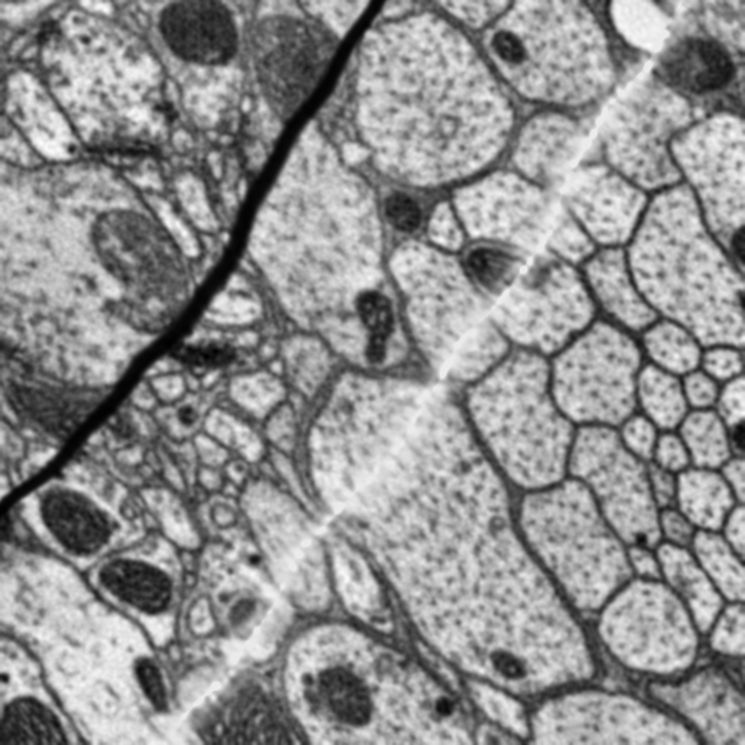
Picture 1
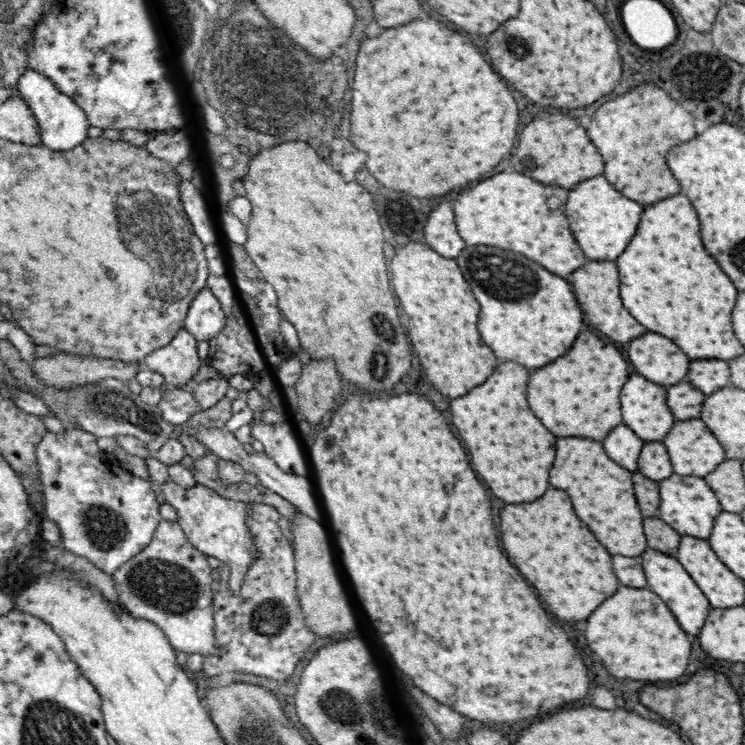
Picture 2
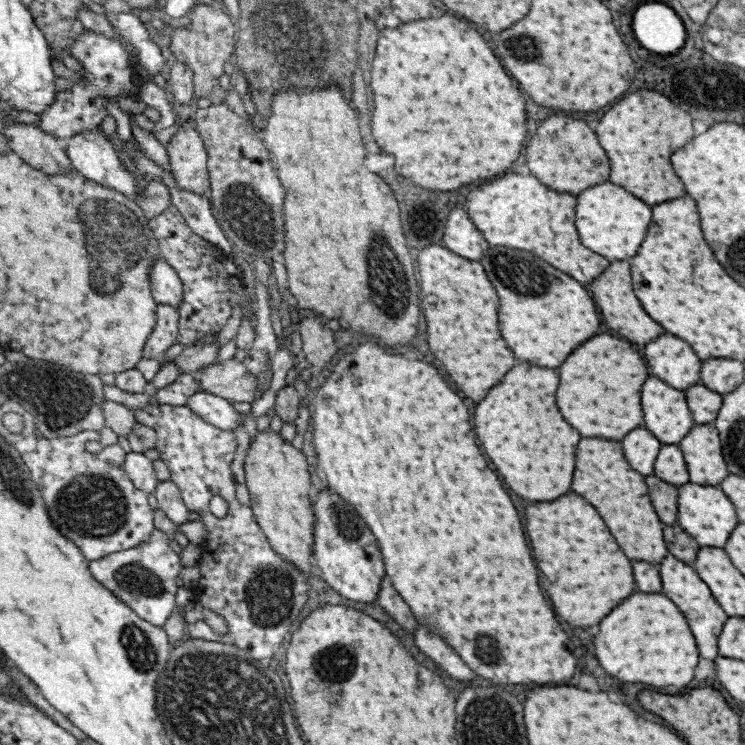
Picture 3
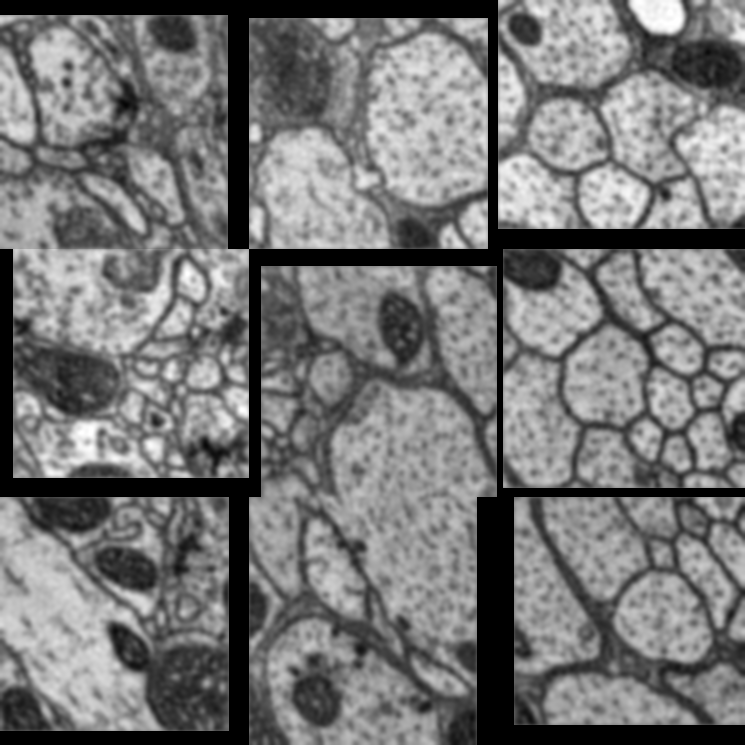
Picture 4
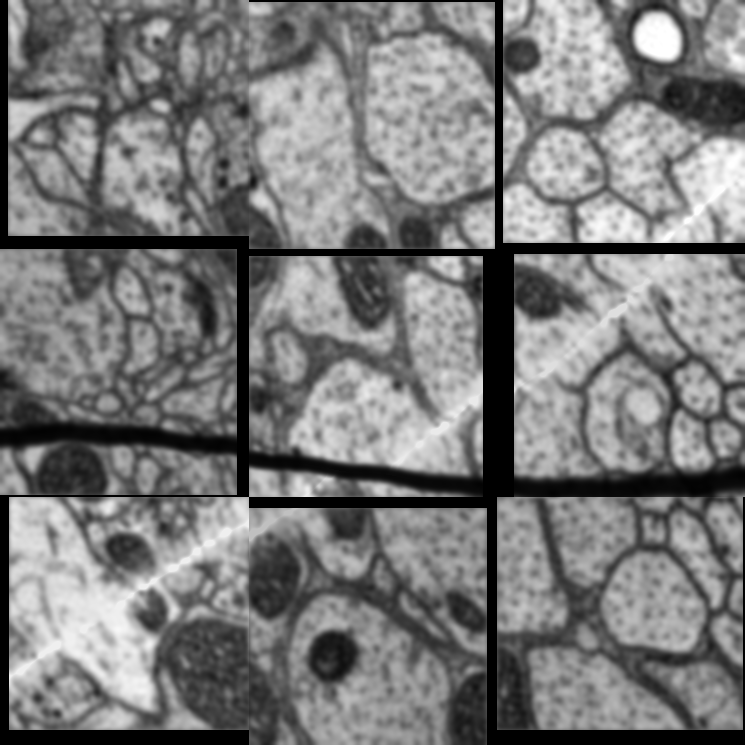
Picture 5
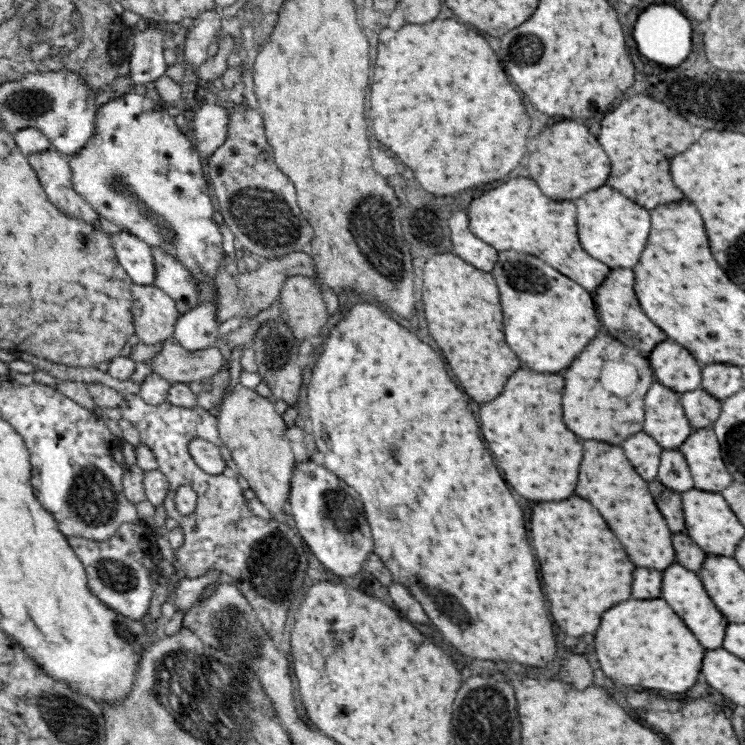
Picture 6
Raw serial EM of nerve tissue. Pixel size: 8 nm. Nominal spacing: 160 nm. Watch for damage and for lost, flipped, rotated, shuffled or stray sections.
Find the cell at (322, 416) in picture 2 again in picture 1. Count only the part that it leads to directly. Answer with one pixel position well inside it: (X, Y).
(306, 358)

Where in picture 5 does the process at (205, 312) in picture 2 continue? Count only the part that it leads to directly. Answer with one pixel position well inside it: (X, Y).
(131, 291)

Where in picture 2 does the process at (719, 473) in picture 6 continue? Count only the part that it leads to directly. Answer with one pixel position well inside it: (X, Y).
(693, 450)

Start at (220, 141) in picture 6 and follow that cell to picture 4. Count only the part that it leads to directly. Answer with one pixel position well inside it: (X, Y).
(152, 173)

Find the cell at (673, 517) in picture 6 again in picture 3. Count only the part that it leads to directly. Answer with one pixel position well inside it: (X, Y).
(663, 495)

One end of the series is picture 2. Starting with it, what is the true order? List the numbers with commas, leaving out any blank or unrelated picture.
2, 1, 4, 3, 5, 6

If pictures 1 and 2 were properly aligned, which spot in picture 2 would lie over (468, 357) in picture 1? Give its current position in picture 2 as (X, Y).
(461, 376)

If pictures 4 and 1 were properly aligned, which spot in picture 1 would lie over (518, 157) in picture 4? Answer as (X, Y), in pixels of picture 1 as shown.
(504, 175)

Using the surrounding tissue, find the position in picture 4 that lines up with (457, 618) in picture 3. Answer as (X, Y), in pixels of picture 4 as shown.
(437, 617)

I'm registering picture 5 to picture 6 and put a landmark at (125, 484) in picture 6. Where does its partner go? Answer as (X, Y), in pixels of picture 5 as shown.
(106, 463)

